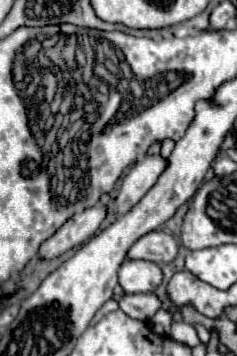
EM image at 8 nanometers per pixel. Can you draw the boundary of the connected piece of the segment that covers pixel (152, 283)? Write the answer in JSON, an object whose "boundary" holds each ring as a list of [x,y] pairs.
{"boundary":[[[124,259],[118,271],[118,283],[124,293],[152,293],[162,283],[162,271],[152,261]]]}

